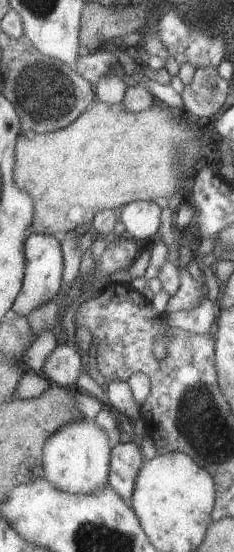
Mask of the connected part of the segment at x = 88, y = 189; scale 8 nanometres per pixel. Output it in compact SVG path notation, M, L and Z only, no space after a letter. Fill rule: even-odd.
M98 100L96 105L91 108L89 112L83 114L79 120L76 120L68 127L56 130L52 133L43 134L39 134L35 131L23 131L20 134L20 138L17 140L16 177L17 184L20 184L21 188L27 190L27 192L29 192L29 194L31 194L31 196L36 200L37 214L35 222L33 222L31 228L32 234L43 233L61 235L71 232L71 230L79 230L79 228L85 226L85 224L92 227L99 212L105 209L115 210L116 208L122 208L124 205L133 201L155 201L155 198L159 198L160 196L173 202L178 202L182 198L187 198L188 187L190 187L191 180L193 180L193 176L197 172L195 170L195 164L197 164L203 156L209 157L209 150L203 146L203 136L208 135L209 132L200 127L194 129L193 124L187 122L187 114L184 111L177 113L176 110L171 110L172 112L169 112L167 108L169 107L156 103L150 109L139 112L129 112L129 109L126 109L124 104L119 103L116 105L110 105Z

